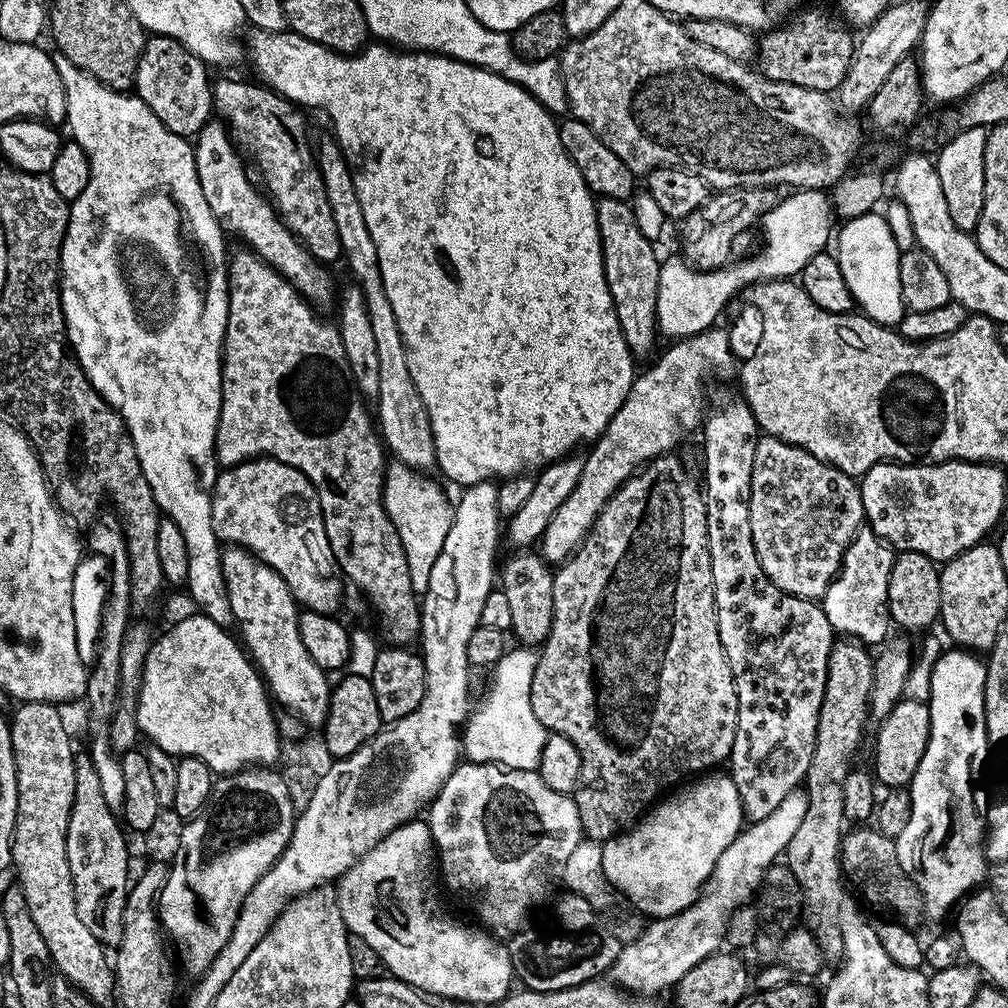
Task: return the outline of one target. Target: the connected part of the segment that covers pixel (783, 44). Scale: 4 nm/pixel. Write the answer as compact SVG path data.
M808 12L801 20L795 20L793 19L787 26L763 33L758 44L760 75L783 84L793 84L829 94L835 93L852 65L853 33L843 23L835 24L830 17L819 16L816 12Z

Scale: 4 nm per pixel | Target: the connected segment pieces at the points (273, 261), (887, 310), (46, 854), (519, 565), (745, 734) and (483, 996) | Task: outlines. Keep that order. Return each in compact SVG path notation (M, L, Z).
M220 122L205 124L195 137L194 147L202 194L206 194L206 203L225 233L229 237L240 235L248 243L245 245L261 260L266 261L275 272L288 279L313 308L331 309L338 300L337 285L332 285L332 276L328 273L331 271L304 249L296 235L288 231L267 195L262 194L257 185L256 189L248 181L248 172L240 161L241 153L232 143L227 127Z
M871 211L841 223L839 228L834 236L834 255L842 270L842 278L846 278L855 307L877 324L899 325L906 311L902 286L898 282L901 250L894 242L894 234L890 234L890 226L883 215Z
M29 700L21 703L16 713L11 713L10 727L12 730L12 749L14 750L14 762L16 763L16 777L18 778L18 806L16 807L16 825L12 831L12 863L11 867L16 868L16 876L18 886L22 890L22 894L26 894L26 906L30 906L30 914L34 917L34 923L38 926L38 934L42 934L42 938L46 941L46 950L48 951L48 959L51 967L56 968L63 979L69 980L82 994L86 994L97 1006L104 1006L109 999L113 999L116 991L116 977L114 975L113 965L104 957L106 952L105 945L98 942L98 938L94 938L94 934L90 934L90 930L82 922L82 918L78 918L78 902L74 898L74 882L70 878L70 862L66 854L66 830L70 826L70 810L74 806L74 770L76 769L77 753L72 752L72 740L68 737L68 728L64 725L64 720L60 717L61 709L55 704L47 704L46 702L34 702Z
M520 550L508 561L503 561L498 572L498 580L502 583L502 591L506 594L506 602L510 602L510 632L517 636L524 646L543 645L544 639L552 629L552 607L554 606L553 569L549 567L543 556L532 550Z
M720 400L703 421L704 480L702 491L708 511L708 549L712 567L712 585L716 599L718 634L736 683L738 726L730 757L730 775L736 783L740 804L749 821L770 818L784 799L805 783L816 745L818 714L828 677L828 659L834 633L823 607L817 601L803 600L781 592L762 570L750 534L750 494L754 450L761 438L760 426L748 405L736 400Z
M413 818L382 838L356 865L351 880L350 912L356 915L356 921L353 919L350 924L351 931L370 942L372 949L380 956L381 965L396 979L429 997L458 1000L465 1005L494 1006L508 995L514 977L508 945L503 939L495 940L487 927L479 923L467 924L452 916L451 910L444 905L440 897L442 876L434 855L432 832L423 819Z

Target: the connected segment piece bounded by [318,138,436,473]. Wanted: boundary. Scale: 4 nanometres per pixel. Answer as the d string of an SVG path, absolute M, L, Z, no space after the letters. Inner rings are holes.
M332 138L322 141L320 148L318 144L318 163L326 198L330 198L330 210L334 210L334 224L338 226L338 240L342 242L343 263L348 263L348 268L352 271L351 279L360 285L374 329L379 359L378 398L374 401L374 412L378 417L379 435L385 449L391 455L393 452L396 455L393 457L399 463L409 464L416 471L427 473L436 468L430 418L422 402L422 394L418 394L418 386L414 386L414 378L410 378L406 346L398 330L398 318L394 318L394 310L390 307L390 298L386 298L386 286L382 282L382 270L378 266L378 250L374 250L374 238L370 238L370 230L366 230L366 217L362 215L362 206L354 190L352 169L349 168L340 145Z

